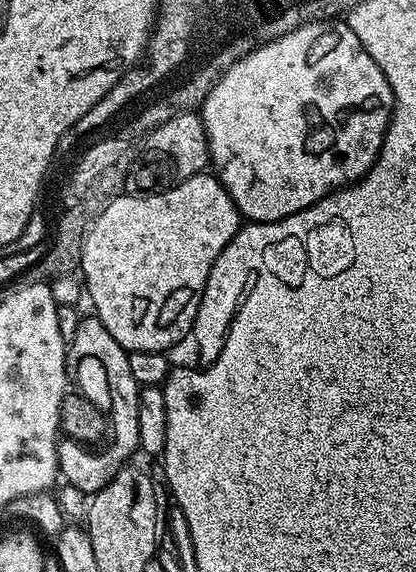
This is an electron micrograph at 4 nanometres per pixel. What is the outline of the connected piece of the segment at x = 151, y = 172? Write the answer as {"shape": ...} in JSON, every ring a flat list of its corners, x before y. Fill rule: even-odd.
{"shape":[[197,111,178,112,176,118,168,118,164,126,151,131,145,138,146,145,134,157,125,191,130,194,164,192,176,187,180,182,199,175,202,167,210,164,210,147,206,141,206,131,201,115]]}

